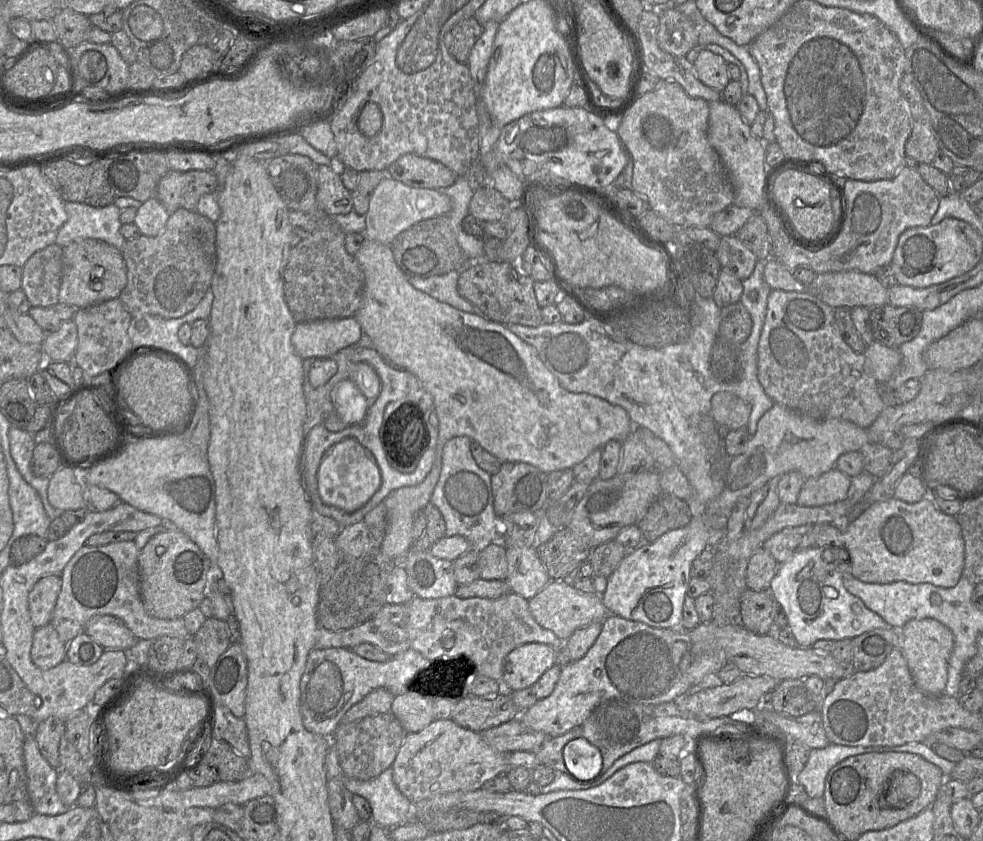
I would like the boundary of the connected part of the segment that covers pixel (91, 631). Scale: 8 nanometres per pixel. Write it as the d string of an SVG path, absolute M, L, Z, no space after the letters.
M111 615L95 616L88 621L84 633L104 649L126 650L139 640L120 618Z

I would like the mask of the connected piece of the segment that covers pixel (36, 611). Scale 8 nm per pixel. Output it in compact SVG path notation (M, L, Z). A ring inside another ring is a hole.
M48 575L39 579L28 595L29 612L36 628L50 623L61 590L59 575Z

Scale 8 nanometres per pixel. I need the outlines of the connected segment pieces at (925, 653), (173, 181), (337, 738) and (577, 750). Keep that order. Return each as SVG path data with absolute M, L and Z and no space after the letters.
M932 618L912 619L899 630L902 635L901 652L917 688L931 697L945 694L948 662L954 647L951 630Z
M169 170L159 181L155 197L171 214L180 208L196 210L199 199L218 189L213 171Z
M389 712L368 716L357 722L340 724L332 735L331 742L338 753L344 776L370 780L393 765L407 734L397 718Z
M584 738L569 741L563 750L564 762L573 779L589 781L600 776L602 756L597 747Z

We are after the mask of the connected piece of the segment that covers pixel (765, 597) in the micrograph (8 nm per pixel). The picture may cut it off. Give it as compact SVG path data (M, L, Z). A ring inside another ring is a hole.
M747 588L740 597L739 623L755 634L768 634L774 623L774 605L769 591Z

